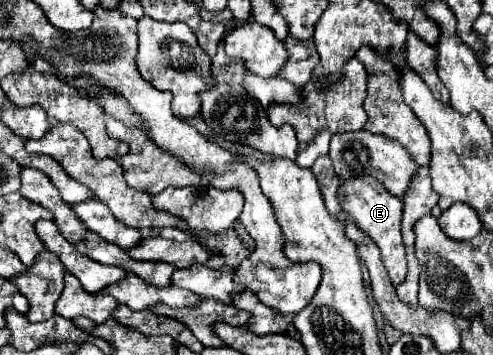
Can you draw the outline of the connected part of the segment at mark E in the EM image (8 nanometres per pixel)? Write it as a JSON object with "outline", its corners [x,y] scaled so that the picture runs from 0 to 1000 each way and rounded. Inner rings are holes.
{"outline":[[[720,499],[704,504],[692,521],[692,544],[700,549],[696,583],[720,617],[720,628],[765,685],[777,718],[777,741],[789,763],[797,803],[809,803],[826,775],[826,730],[822,730],[822,690],[813,668],[813,617],[817,617],[817,566],[793,549],[773,510],[761,499]]]}

